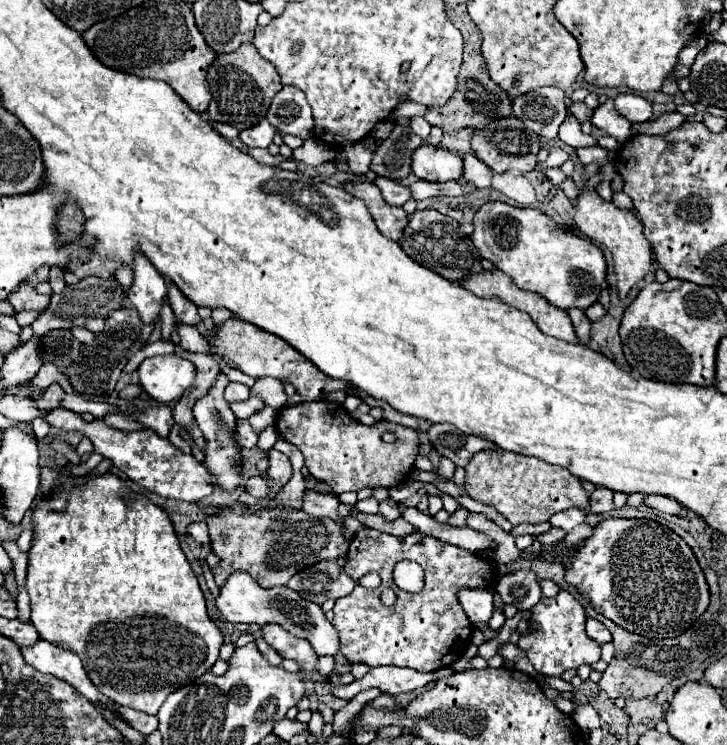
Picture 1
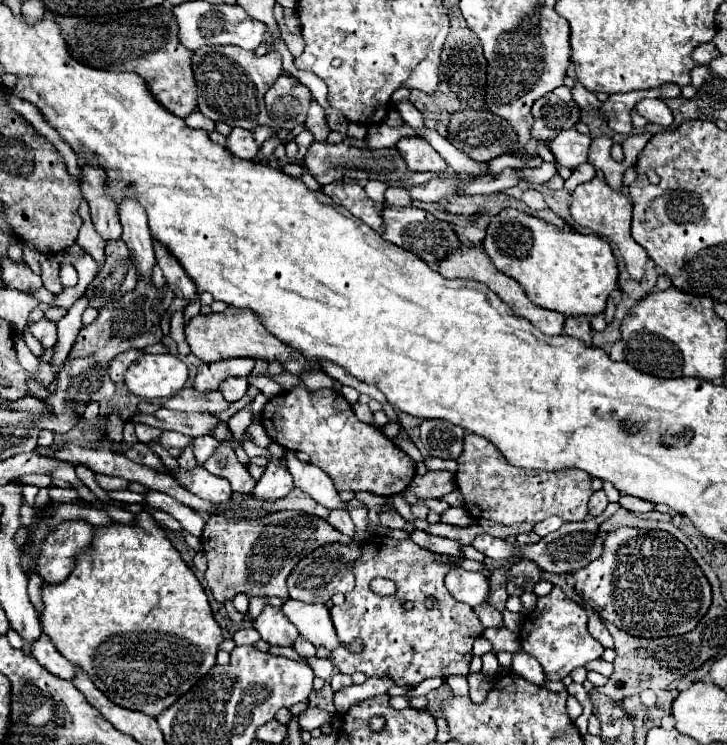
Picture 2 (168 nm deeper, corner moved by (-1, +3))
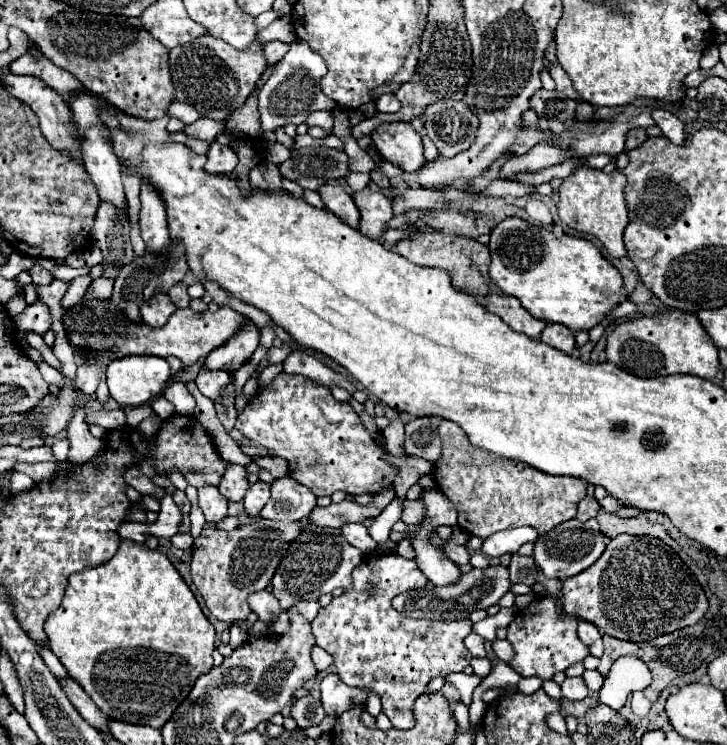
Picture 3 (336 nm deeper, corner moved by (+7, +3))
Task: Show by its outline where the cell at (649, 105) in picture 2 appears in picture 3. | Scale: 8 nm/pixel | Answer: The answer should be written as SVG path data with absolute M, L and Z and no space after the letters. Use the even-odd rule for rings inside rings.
M656 109L656 111L652 111L652 117L654 117L656 125L662 129L664 137L668 137L676 145L684 145L684 141L686 141L684 123L674 113L668 113L664 109Z

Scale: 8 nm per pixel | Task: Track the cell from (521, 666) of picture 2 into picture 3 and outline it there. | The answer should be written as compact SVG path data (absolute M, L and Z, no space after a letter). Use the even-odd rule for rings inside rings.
M494 639L494 643L492 643L492 651L496 653L496 657L498 659L502 659L502 661L506 661L506 663L510 663L510 659L514 657L514 649L512 649L512 645L506 641L506 639Z

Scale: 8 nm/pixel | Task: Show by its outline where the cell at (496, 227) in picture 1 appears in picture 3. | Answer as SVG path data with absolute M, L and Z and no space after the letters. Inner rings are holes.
M508 217L494 227L488 247L492 257L492 265L490 265L492 281L506 295L516 297L522 303L522 307L536 319L542 319L548 323L562 323L572 333L590 331L594 325L602 323L622 303L622 285L624 285L622 275L588 239L570 237L570 235L556 237L554 233L542 227L536 227L528 221L522 221L518 217Z

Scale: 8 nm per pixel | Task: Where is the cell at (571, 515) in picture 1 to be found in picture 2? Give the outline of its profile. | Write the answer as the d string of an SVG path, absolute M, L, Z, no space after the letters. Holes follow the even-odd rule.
M548 517L548 519L544 519L544 521L540 521L538 525L534 525L534 533L538 533L538 535L548 535L548 533L552 533L552 531L556 531L556 529L560 529L560 525L564 523L564 519L562 517Z

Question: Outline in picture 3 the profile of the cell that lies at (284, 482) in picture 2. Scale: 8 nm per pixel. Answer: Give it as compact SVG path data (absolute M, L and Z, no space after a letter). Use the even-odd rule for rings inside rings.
M258 481L256 485L250 485L250 489L244 497L244 511L248 515L256 517L262 511L262 507L266 505L268 497L270 497L270 485L266 485L262 481Z

